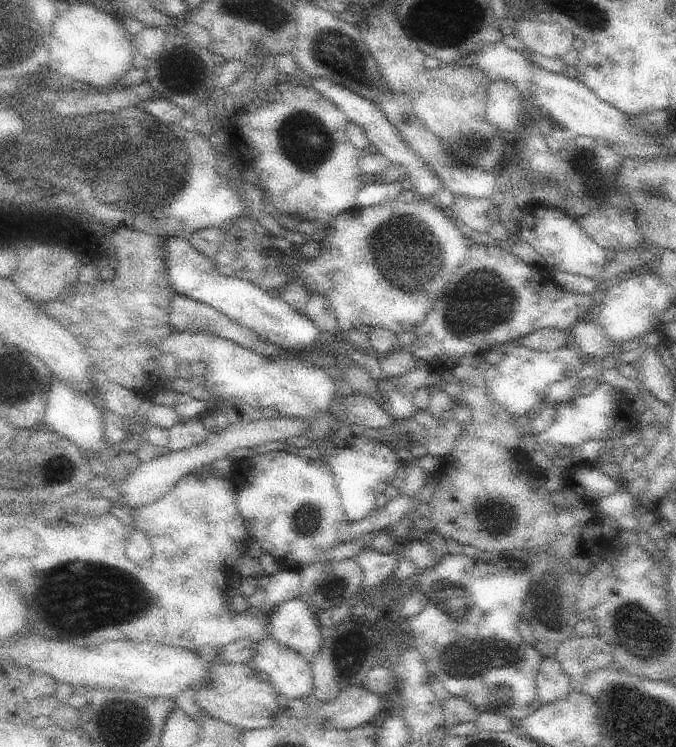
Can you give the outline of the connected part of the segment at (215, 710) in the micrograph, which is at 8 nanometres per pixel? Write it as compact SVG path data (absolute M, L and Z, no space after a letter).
M214 659L214 682L195 694L194 700L202 711L224 723L232 724L240 731L270 728L274 716L278 714L278 694L270 682L258 678L257 672L252 664L226 663Z

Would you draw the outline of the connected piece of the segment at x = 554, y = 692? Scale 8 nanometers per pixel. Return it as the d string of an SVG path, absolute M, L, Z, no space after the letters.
M555 656L544 657L540 666L536 687L540 704L553 704L568 697L574 690L570 676L562 670Z

